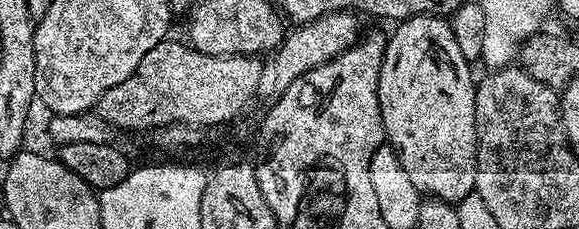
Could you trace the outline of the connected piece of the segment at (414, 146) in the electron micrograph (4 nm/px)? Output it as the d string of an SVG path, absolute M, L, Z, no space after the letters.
M411 17L398 22L387 38L385 59L379 72L379 102L386 144L398 153L405 175L421 195L457 203L475 191L477 135L475 134L475 86L472 62L461 55L453 39L450 20L441 17Z

